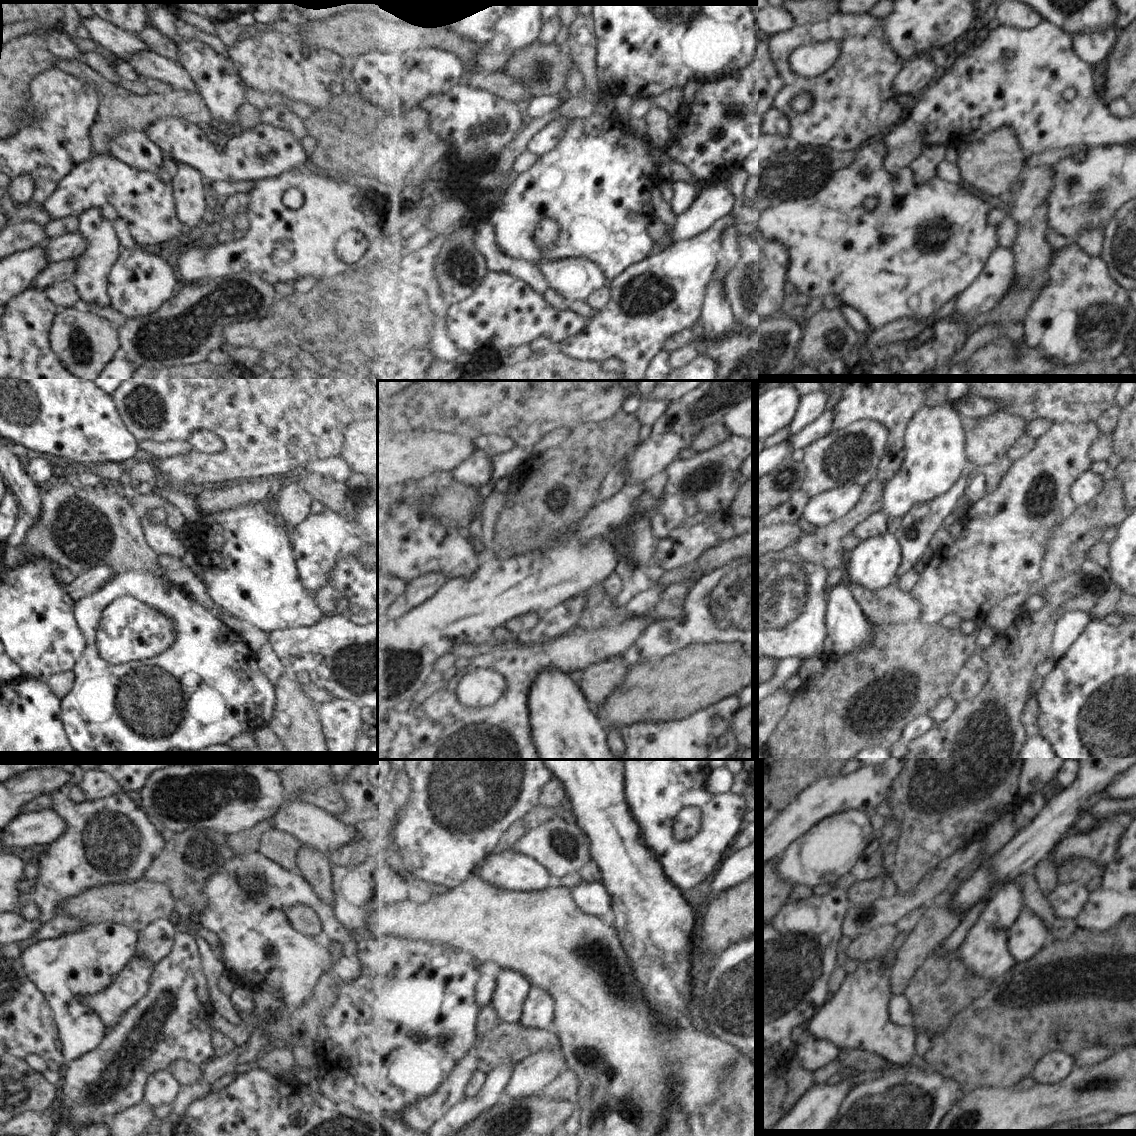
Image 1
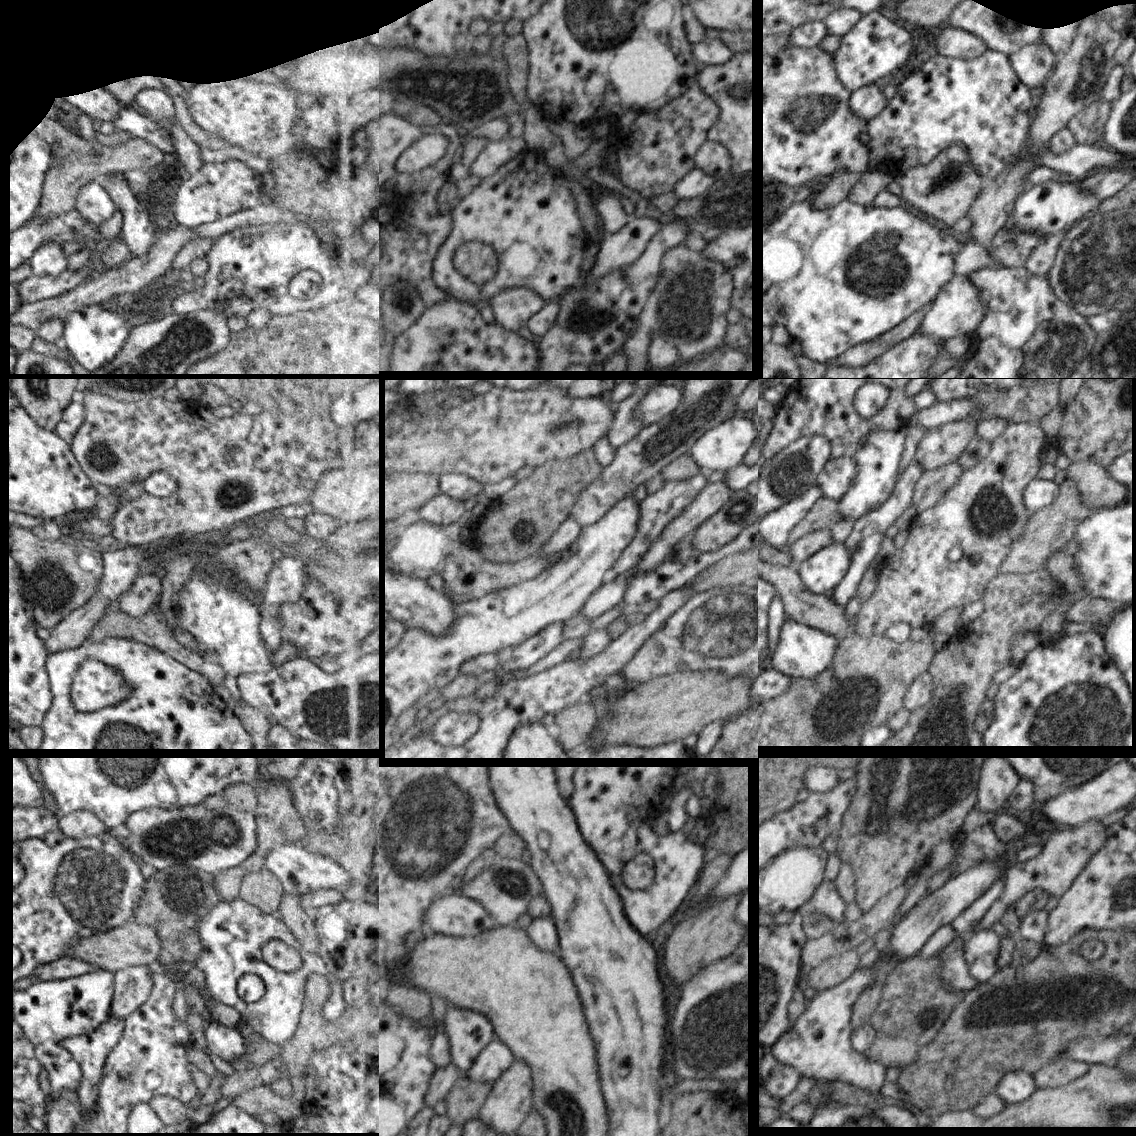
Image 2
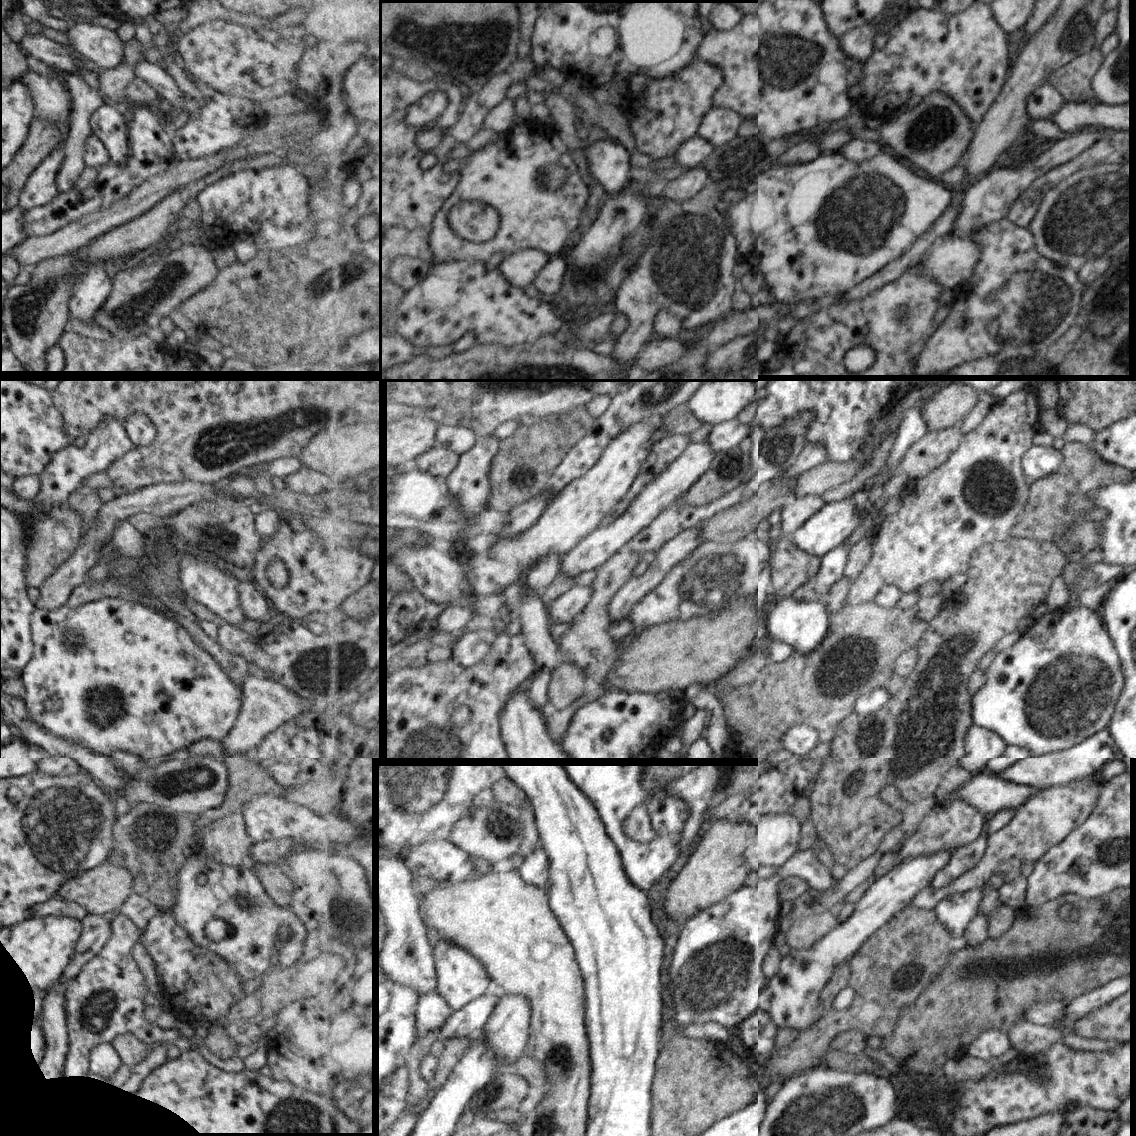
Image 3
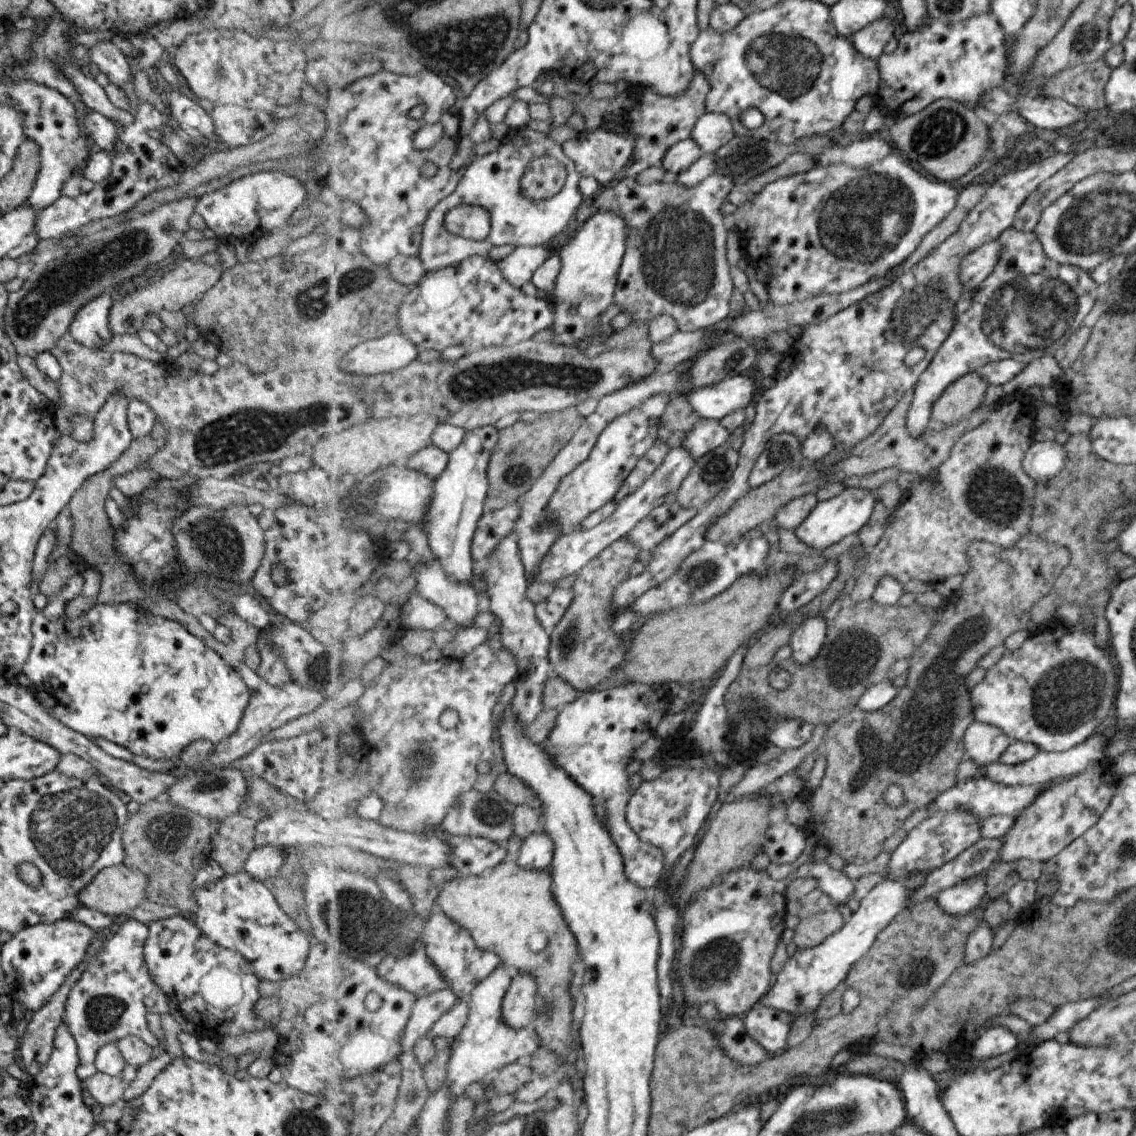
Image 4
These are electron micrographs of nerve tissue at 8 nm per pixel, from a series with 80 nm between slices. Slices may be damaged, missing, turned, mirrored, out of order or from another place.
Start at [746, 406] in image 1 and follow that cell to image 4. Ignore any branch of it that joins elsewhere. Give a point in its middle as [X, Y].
[715, 403]

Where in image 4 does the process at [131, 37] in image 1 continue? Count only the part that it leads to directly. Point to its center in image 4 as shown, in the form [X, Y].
[112, 63]

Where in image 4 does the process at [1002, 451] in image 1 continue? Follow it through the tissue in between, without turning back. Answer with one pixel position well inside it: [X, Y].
[962, 400]

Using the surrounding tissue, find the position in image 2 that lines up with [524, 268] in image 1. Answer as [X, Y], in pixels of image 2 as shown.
[463, 295]

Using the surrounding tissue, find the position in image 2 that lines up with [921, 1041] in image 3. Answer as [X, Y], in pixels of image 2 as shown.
[945, 1079]

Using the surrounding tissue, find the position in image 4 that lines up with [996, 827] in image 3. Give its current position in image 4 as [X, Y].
[1002, 828]

